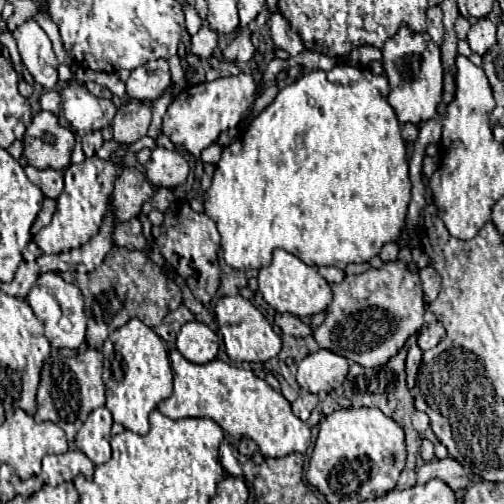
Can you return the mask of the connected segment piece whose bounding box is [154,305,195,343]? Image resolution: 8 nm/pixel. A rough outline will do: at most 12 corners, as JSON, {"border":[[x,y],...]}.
{"border":[[185,305],[165,317],[154,331],[174,343],[179,329],[195,319]]}

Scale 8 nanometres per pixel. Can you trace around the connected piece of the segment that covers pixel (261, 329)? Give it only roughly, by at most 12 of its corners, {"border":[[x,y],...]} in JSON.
{"border":[[245,297],[215,307],[229,359],[266,362],[281,337]]}

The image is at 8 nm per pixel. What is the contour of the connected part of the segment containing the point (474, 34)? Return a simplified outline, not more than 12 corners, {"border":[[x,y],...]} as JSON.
{"border":[[487,17],[471,25],[467,41],[485,55],[495,45],[495,25]]}

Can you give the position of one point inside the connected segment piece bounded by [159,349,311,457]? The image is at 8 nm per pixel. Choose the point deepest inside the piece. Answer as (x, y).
(243, 405)

